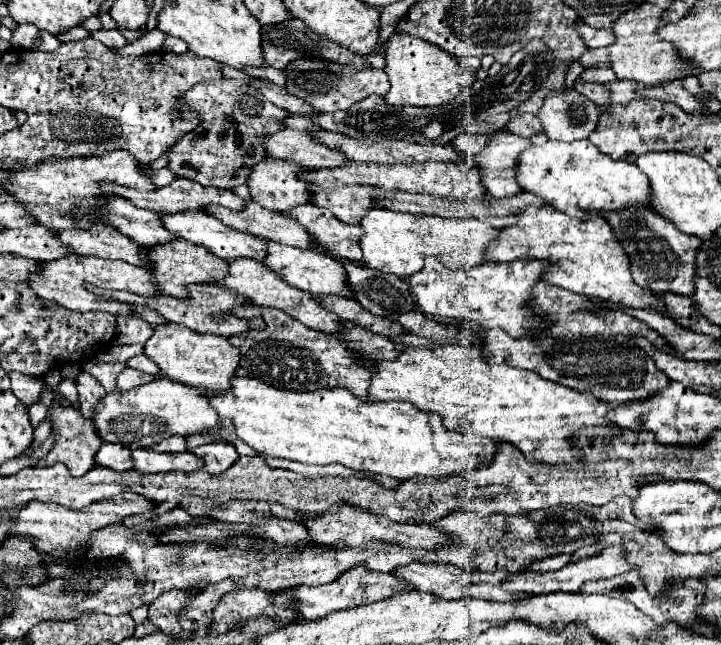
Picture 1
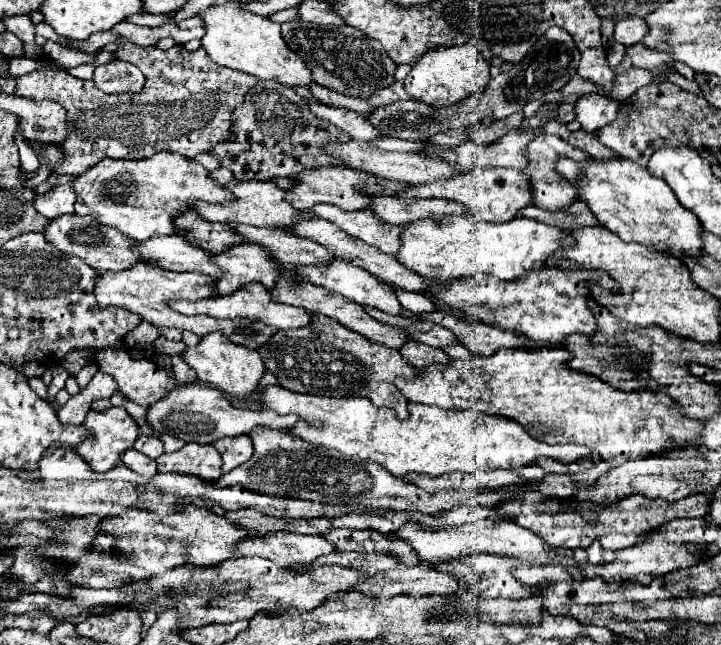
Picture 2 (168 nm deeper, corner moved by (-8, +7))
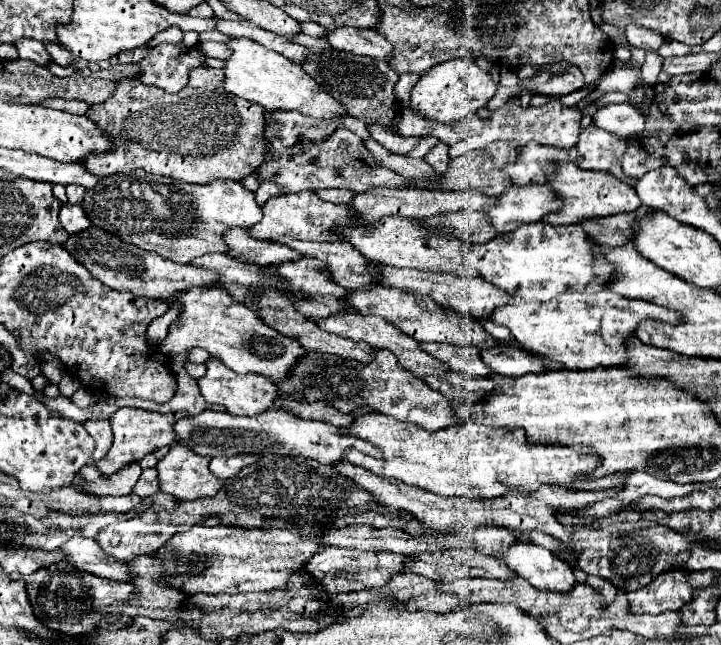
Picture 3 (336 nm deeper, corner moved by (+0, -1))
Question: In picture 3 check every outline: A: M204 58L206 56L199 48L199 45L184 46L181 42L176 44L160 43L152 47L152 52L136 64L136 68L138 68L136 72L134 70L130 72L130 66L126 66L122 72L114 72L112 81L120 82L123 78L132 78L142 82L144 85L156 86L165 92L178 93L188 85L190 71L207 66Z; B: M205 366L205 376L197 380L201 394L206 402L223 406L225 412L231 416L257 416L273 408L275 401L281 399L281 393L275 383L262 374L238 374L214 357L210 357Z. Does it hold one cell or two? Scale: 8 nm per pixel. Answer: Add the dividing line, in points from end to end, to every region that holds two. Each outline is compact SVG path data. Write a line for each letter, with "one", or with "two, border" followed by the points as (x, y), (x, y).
A: one
B: one

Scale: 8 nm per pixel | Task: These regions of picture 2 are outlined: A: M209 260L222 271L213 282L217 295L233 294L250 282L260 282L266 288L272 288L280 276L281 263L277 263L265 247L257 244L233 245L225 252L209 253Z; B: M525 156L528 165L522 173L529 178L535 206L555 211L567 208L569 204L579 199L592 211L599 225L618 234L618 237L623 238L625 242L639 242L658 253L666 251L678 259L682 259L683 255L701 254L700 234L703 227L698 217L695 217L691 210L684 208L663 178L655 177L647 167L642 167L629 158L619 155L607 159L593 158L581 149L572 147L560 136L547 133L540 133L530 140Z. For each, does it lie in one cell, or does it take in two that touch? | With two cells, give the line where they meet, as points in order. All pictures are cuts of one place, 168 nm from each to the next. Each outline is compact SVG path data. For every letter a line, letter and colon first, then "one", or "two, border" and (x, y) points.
A: one
B: two, border (591, 157), (575, 160), (562, 153), (554, 162), (555, 170), (576, 190), (577, 198)

